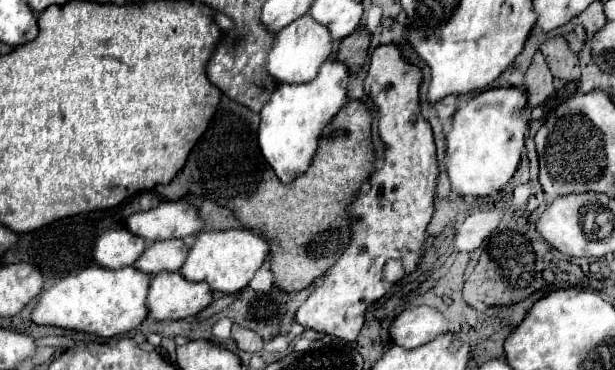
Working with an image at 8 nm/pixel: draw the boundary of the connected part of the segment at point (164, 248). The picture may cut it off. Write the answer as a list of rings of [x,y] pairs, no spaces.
[[[168,239],[150,243],[134,267],[146,275],[158,275],[162,271],[180,271],[188,255],[188,245],[182,239]]]

